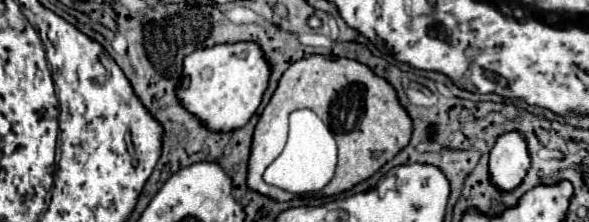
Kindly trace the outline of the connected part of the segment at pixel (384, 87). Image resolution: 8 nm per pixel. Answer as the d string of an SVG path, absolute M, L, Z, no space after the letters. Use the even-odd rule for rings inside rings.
M308 56L298 62L294 62L284 76L280 78L280 84L262 112L258 126L254 130L252 140L252 154L248 164L248 186L260 194L266 194L278 202L292 200L294 196L290 192L282 192L282 188L274 188L262 180L264 170L280 156L286 136L288 136L288 116L294 110L308 108L314 110L316 116L330 126L330 132L338 146L338 168L334 172L334 178L326 186L326 196L340 194L358 182L364 182L372 174L376 174L388 160L392 160L402 148L408 146L412 136L412 120L408 112L400 106L398 94L394 86L376 76L366 64L350 58L326 58L326 56ZM346 88L346 116L342 120L332 120L332 102L338 100L338 94Z

